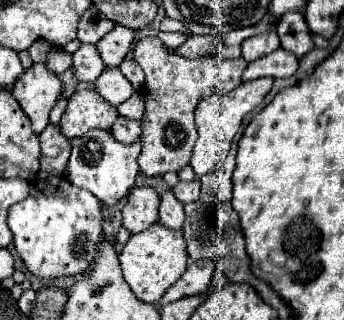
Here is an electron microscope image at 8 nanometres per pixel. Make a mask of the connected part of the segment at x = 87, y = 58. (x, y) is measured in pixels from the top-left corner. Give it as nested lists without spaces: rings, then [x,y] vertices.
[[[82,44],[80,50],[74,52],[72,56],[74,56],[74,72],[80,82],[94,82],[106,70],[106,64],[102,62],[98,48],[92,44]]]

